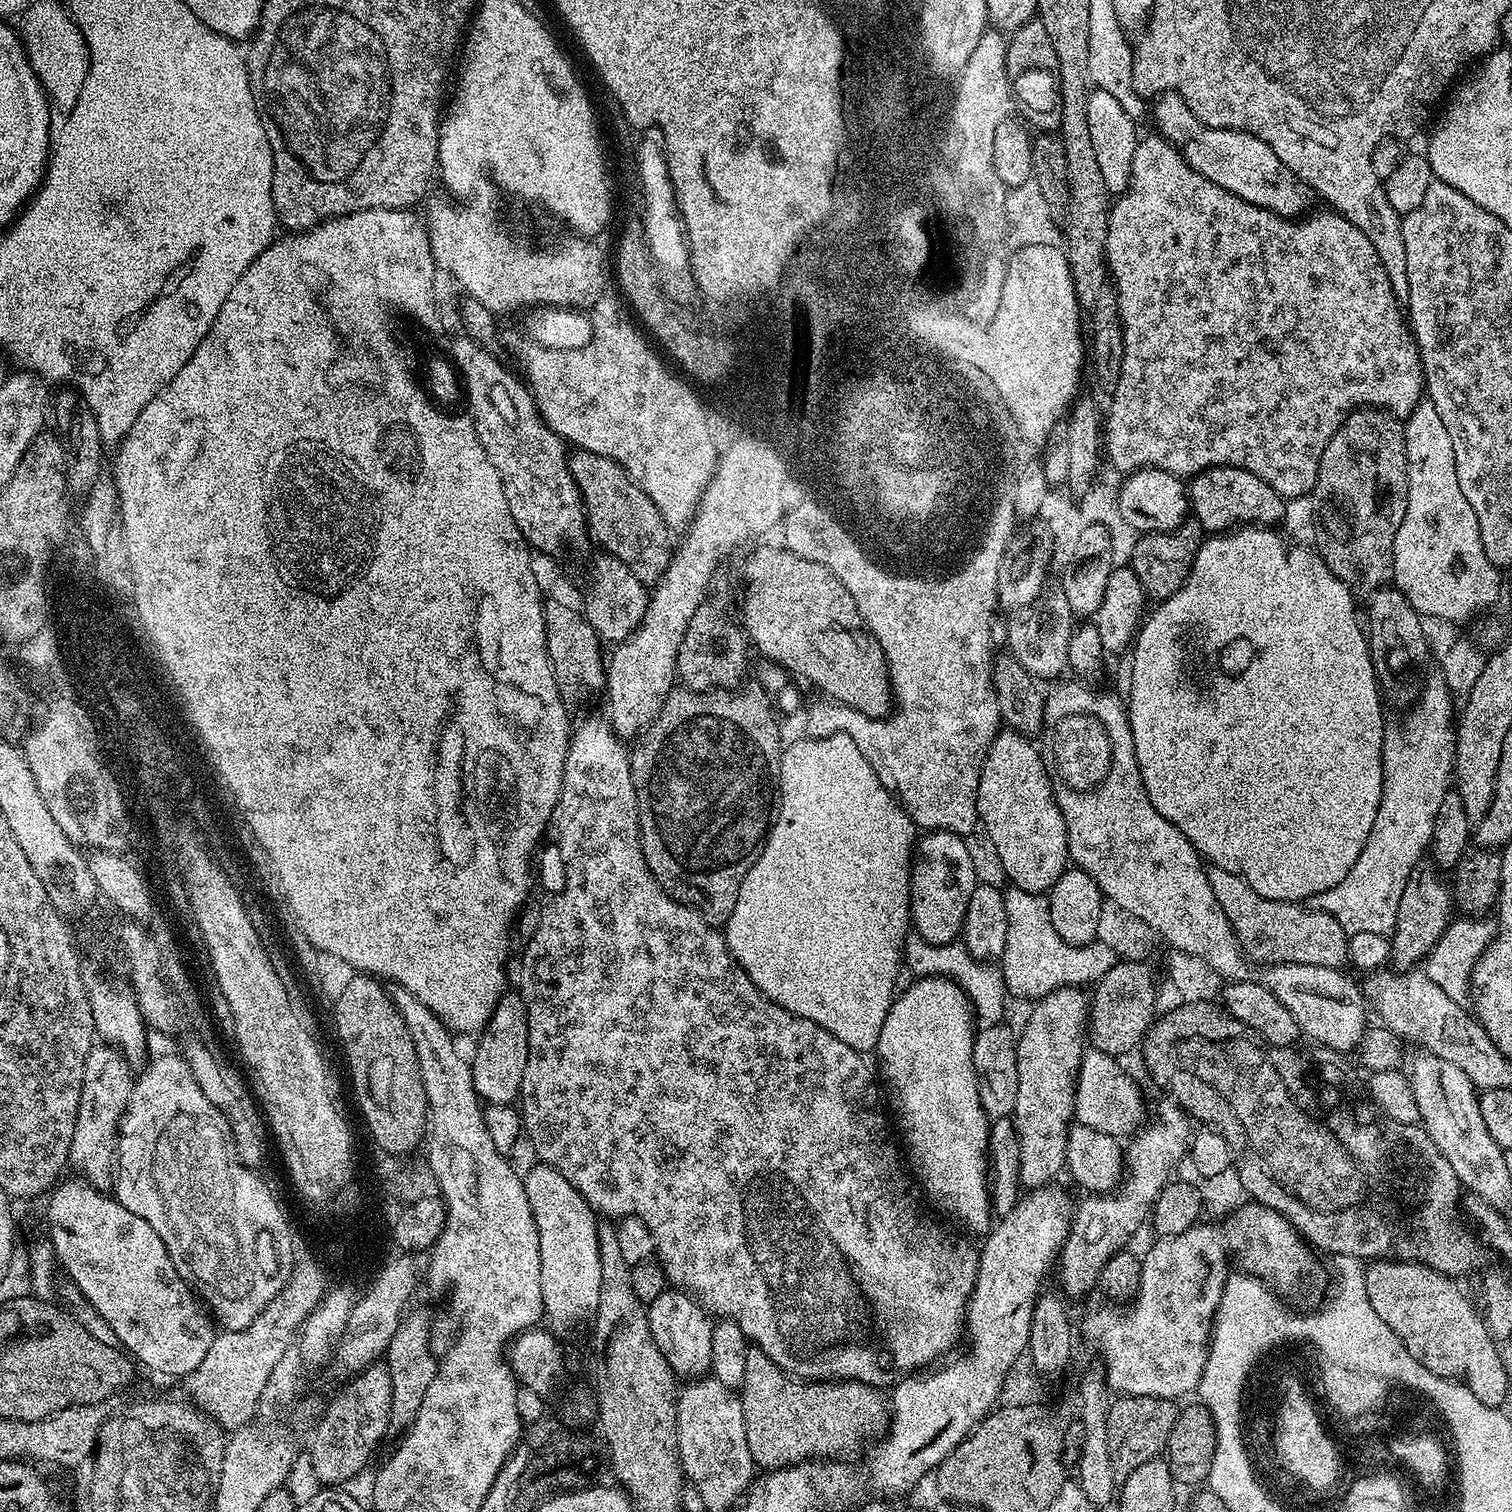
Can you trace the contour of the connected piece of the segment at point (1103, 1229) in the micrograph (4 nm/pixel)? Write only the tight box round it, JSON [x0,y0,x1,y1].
[1058,1098,1194,1297]

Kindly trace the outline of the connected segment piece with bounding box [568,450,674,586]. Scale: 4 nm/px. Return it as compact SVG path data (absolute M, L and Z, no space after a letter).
M578 450L569 457L568 468L579 486L591 533L644 585L655 585L672 561L674 540L672 544L671 529L653 500L606 456Z

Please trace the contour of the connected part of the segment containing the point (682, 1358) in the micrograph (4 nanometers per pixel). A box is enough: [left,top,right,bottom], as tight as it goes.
[647,1290,713,1378]

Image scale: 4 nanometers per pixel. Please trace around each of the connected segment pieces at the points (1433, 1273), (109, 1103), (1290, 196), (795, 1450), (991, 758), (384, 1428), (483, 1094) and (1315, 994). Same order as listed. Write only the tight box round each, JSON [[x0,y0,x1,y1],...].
[[1364,1260,1510,1408],[68,1042,134,1188],[1153,92,1312,219],[738,1346,890,1470],[979,728,1068,893],[308,1362,392,1486],[470,990,528,1105],[1258,964,1370,1053]]

